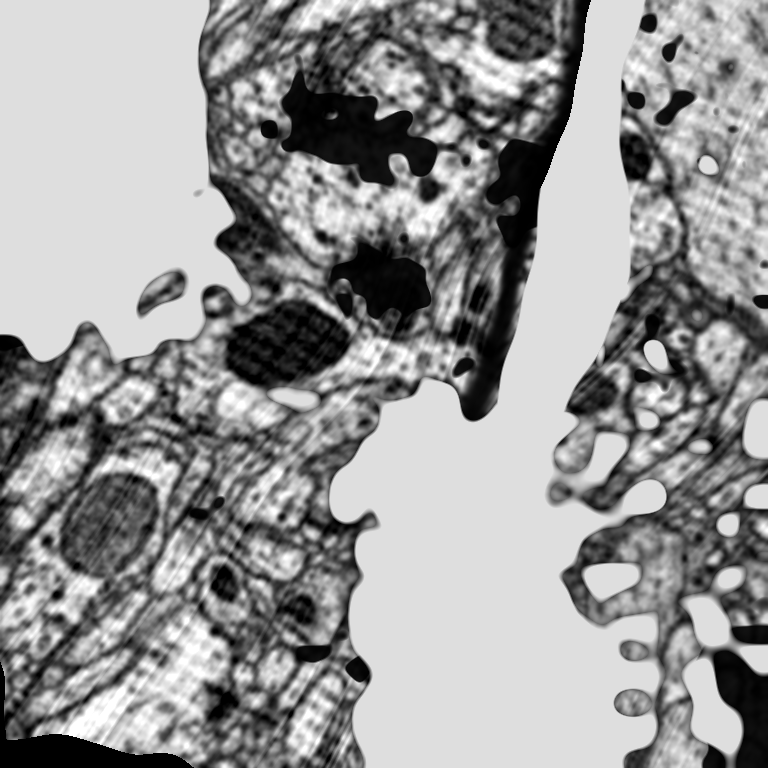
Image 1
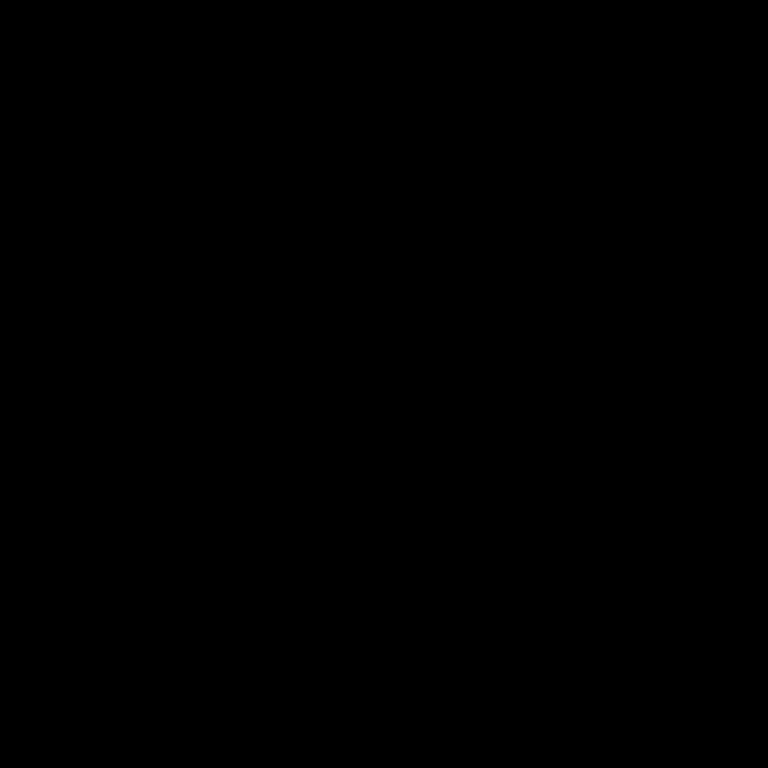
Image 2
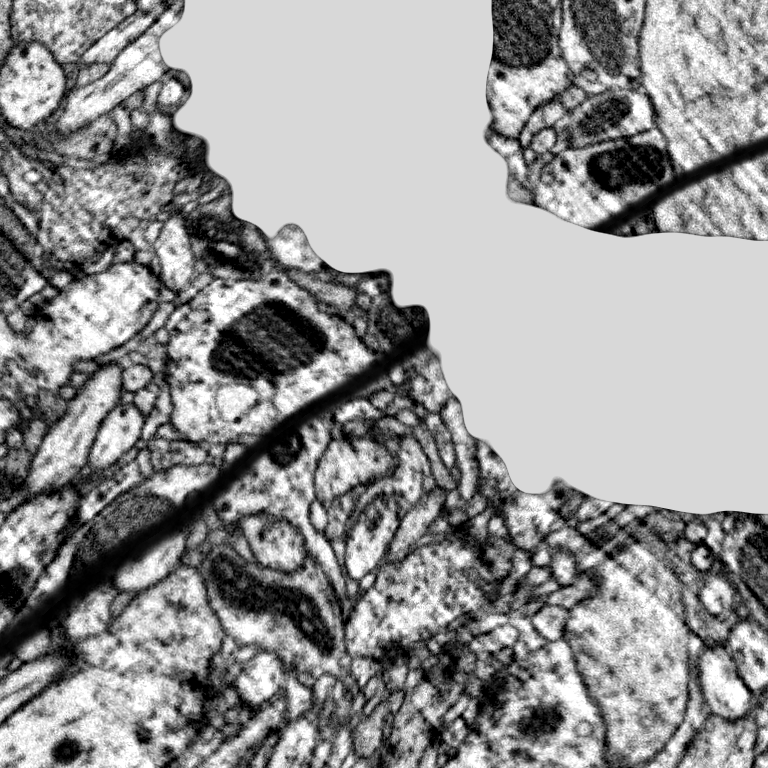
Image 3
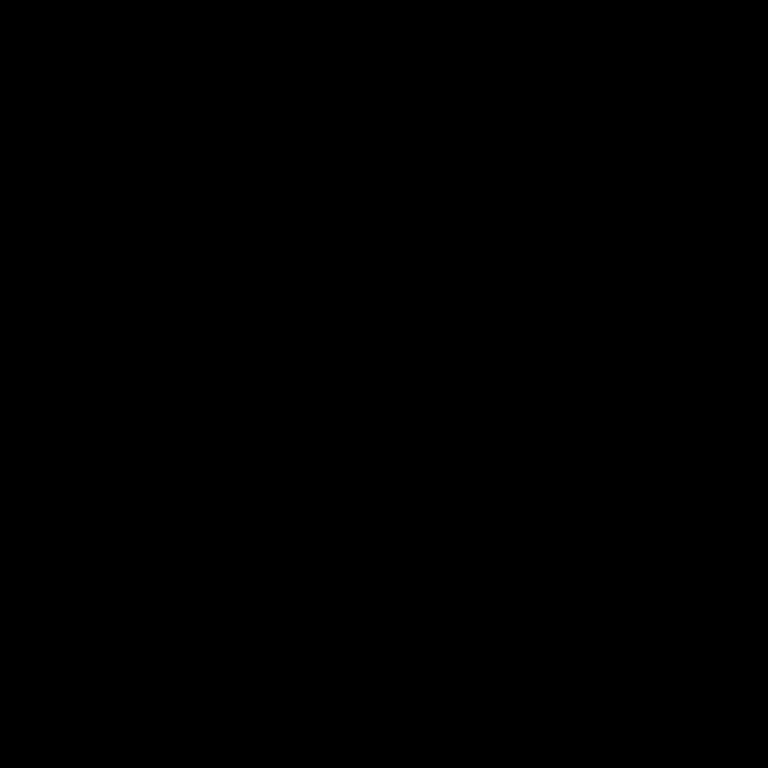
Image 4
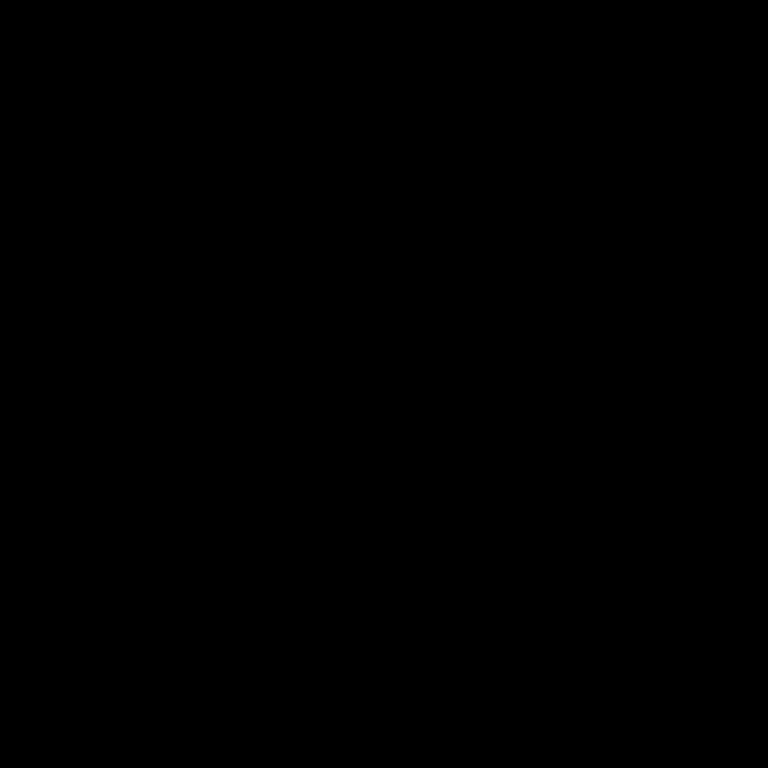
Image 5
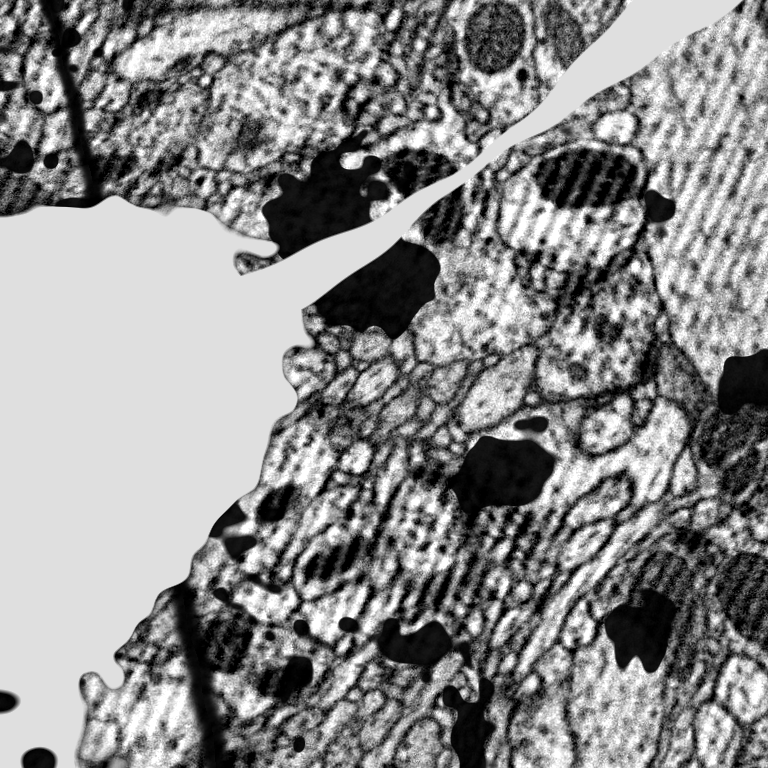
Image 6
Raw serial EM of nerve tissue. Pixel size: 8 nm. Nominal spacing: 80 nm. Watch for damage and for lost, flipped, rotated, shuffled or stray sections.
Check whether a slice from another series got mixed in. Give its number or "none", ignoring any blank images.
none

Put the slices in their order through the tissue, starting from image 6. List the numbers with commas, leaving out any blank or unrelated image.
6, 3, 1

